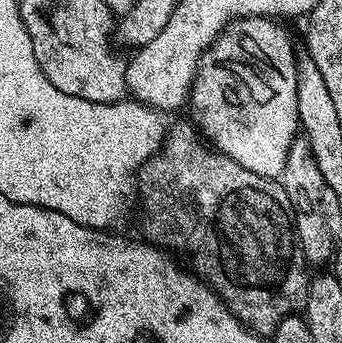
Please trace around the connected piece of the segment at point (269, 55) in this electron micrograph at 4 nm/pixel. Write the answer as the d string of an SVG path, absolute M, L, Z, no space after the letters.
M244 16L232 20L204 50L191 83L189 97L190 119L210 147L233 158L233 162L245 166L245 170L272 178L282 177L285 154L289 154L289 146L300 131L295 65L297 48L291 45L290 34L279 24L282 23L265 16Z

